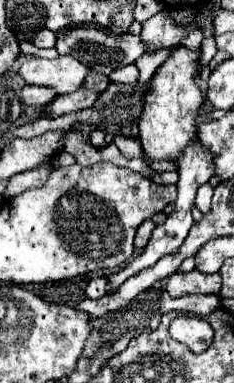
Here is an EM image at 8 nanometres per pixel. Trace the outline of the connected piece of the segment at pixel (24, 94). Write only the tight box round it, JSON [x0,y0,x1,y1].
[20,85,56,107]

